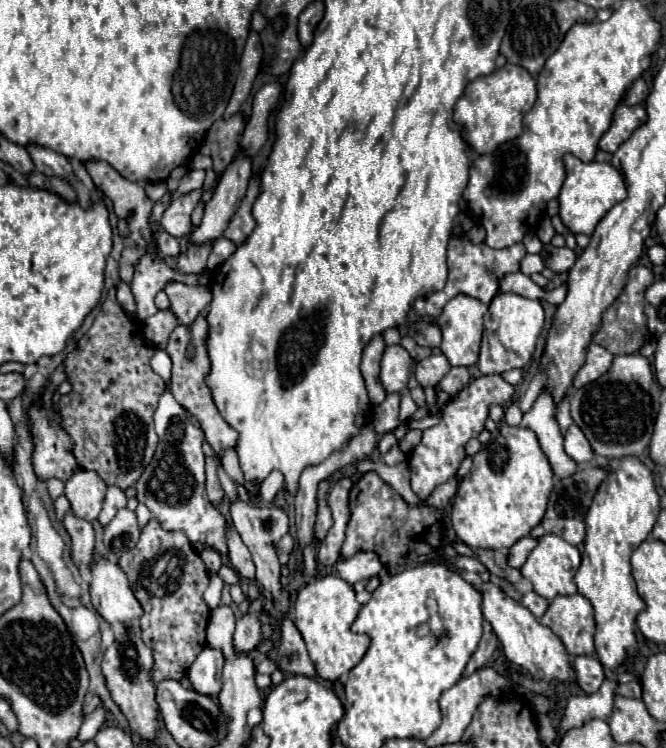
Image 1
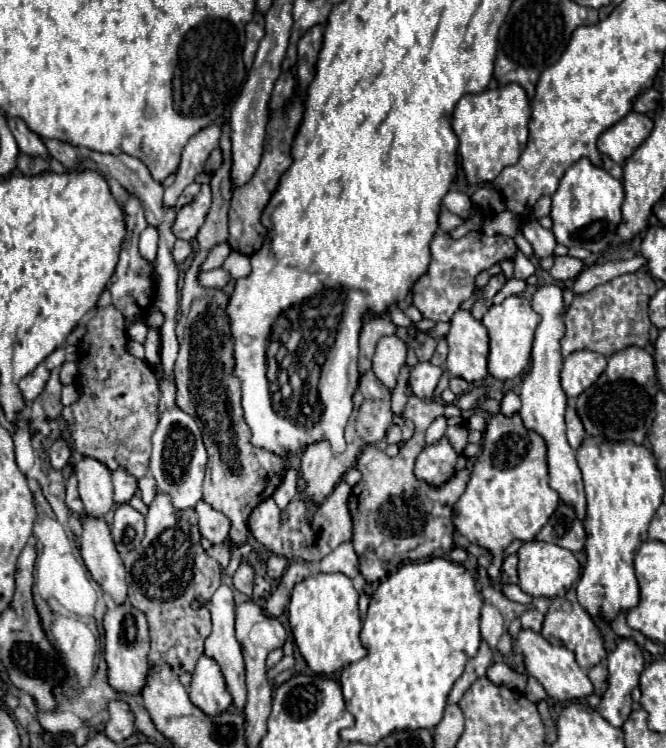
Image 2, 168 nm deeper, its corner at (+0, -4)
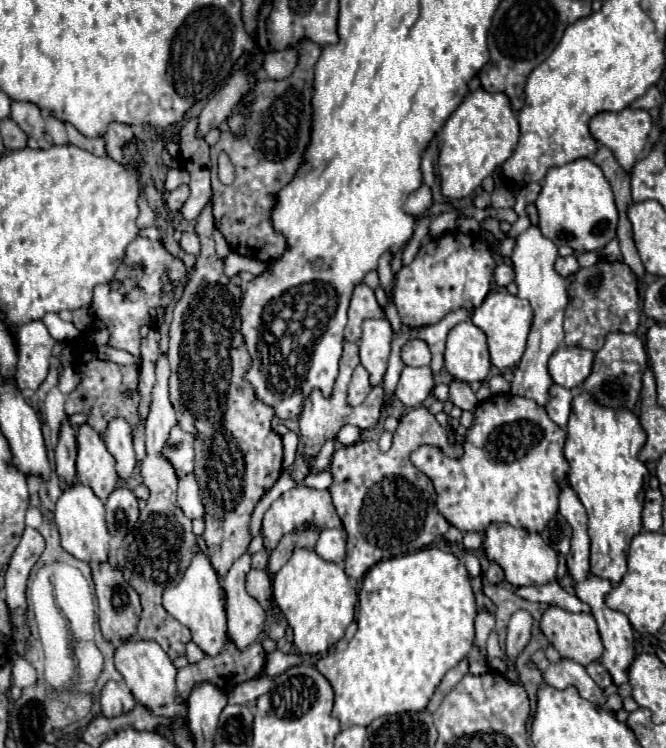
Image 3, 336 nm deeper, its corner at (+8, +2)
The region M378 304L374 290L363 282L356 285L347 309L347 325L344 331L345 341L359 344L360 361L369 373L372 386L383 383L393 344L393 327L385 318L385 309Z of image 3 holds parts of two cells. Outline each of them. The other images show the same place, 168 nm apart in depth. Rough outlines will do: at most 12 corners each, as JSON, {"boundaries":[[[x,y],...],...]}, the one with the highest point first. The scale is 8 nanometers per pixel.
{"boundaries":[[[365,283],[353,289],[345,341],[359,344],[363,322],[384,319],[374,290]],[[368,319],[359,342],[361,364],[372,386],[381,385],[389,365],[393,327]]]}

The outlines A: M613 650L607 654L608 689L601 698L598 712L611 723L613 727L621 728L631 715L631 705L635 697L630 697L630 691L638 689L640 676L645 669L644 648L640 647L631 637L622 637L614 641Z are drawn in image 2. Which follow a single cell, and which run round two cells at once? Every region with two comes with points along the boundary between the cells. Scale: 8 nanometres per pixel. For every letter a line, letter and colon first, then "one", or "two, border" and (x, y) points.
A: one

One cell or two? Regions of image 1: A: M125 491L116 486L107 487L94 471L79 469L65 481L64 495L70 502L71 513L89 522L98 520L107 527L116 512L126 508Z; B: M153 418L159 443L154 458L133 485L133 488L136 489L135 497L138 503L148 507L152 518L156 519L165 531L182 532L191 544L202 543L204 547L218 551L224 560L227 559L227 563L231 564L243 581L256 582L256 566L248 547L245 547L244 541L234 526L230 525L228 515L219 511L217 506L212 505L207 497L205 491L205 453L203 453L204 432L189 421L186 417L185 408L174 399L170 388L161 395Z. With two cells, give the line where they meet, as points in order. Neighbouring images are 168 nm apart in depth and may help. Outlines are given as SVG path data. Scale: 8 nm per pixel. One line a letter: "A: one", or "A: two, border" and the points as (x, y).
A: two, border (107, 487), (102, 503), (97, 518)
B: two, border (229, 524), (225, 533), (227, 558)

